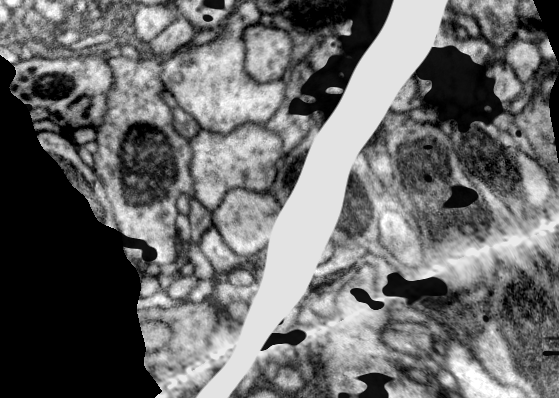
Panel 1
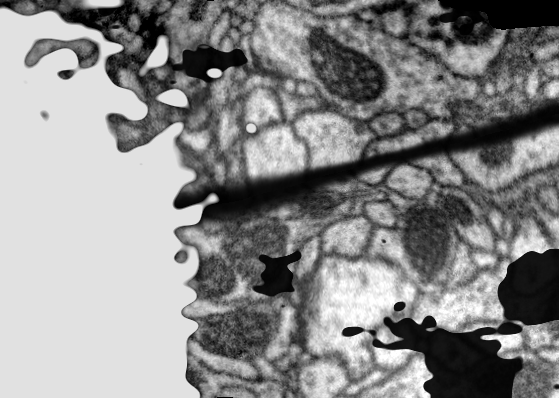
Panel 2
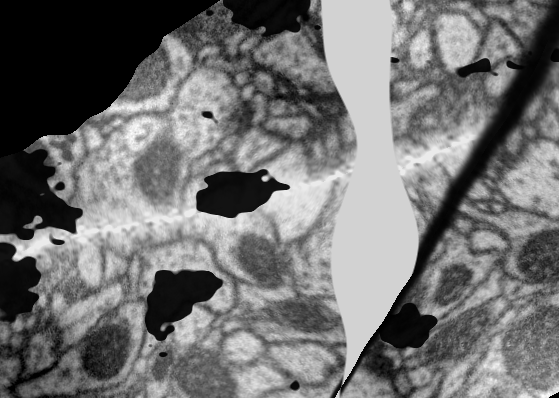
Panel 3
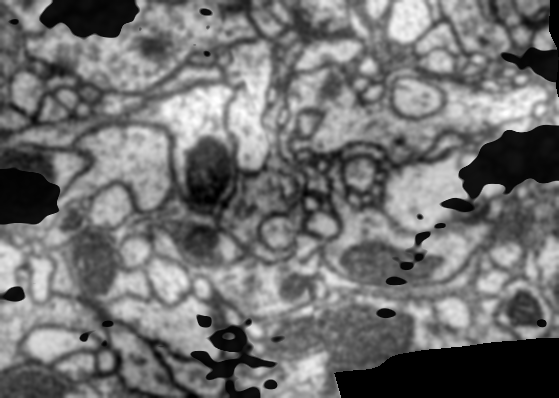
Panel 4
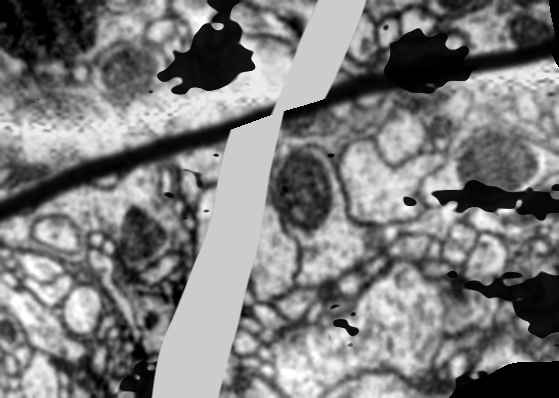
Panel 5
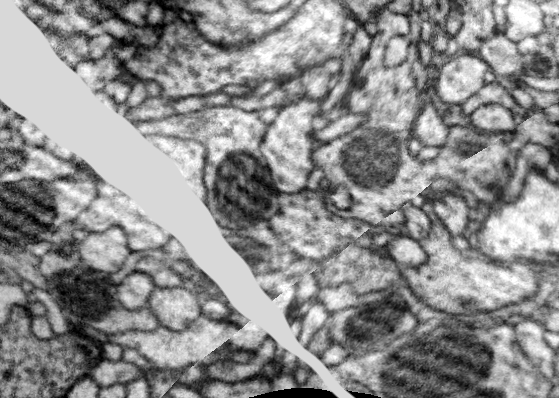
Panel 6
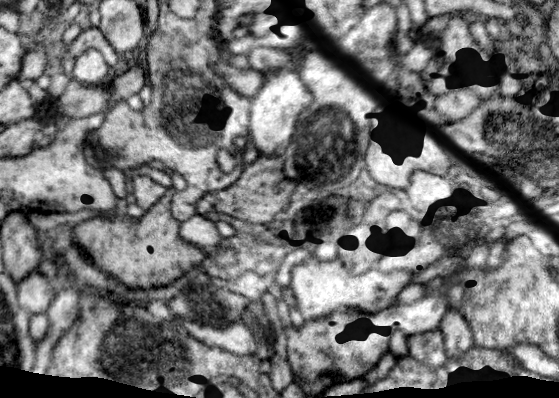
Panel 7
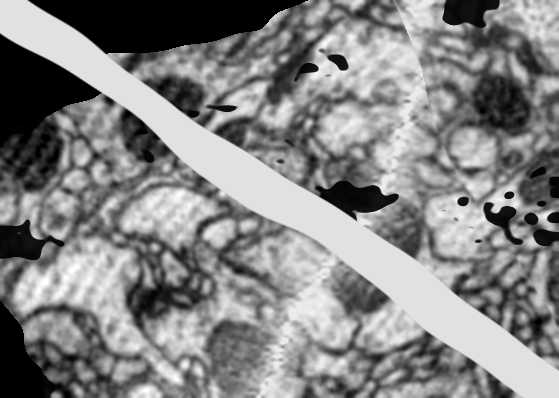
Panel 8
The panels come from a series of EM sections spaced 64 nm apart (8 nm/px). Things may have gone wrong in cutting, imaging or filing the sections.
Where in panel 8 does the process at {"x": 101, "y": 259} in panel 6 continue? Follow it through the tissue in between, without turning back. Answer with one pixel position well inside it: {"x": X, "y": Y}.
{"x": 474, "y": 147}

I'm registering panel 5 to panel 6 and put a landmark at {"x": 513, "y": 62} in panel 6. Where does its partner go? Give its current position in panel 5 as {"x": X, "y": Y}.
{"x": 38, "y": 328}

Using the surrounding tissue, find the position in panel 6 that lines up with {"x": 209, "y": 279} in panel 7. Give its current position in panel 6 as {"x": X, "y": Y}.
{"x": 385, "y": 294}

